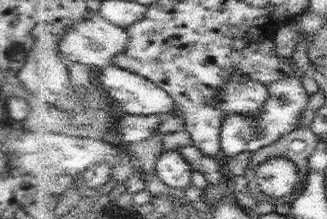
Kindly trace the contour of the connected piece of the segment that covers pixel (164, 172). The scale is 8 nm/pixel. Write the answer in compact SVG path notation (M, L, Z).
M166 151L160 156L157 166L157 176L167 186L176 189L192 187L195 167L184 158L180 151Z

